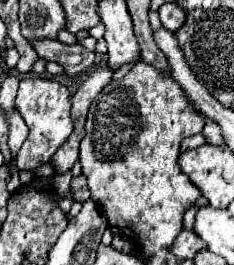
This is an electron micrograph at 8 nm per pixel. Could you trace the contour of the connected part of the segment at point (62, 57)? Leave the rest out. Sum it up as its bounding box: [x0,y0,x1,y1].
[32,41,96,77]

